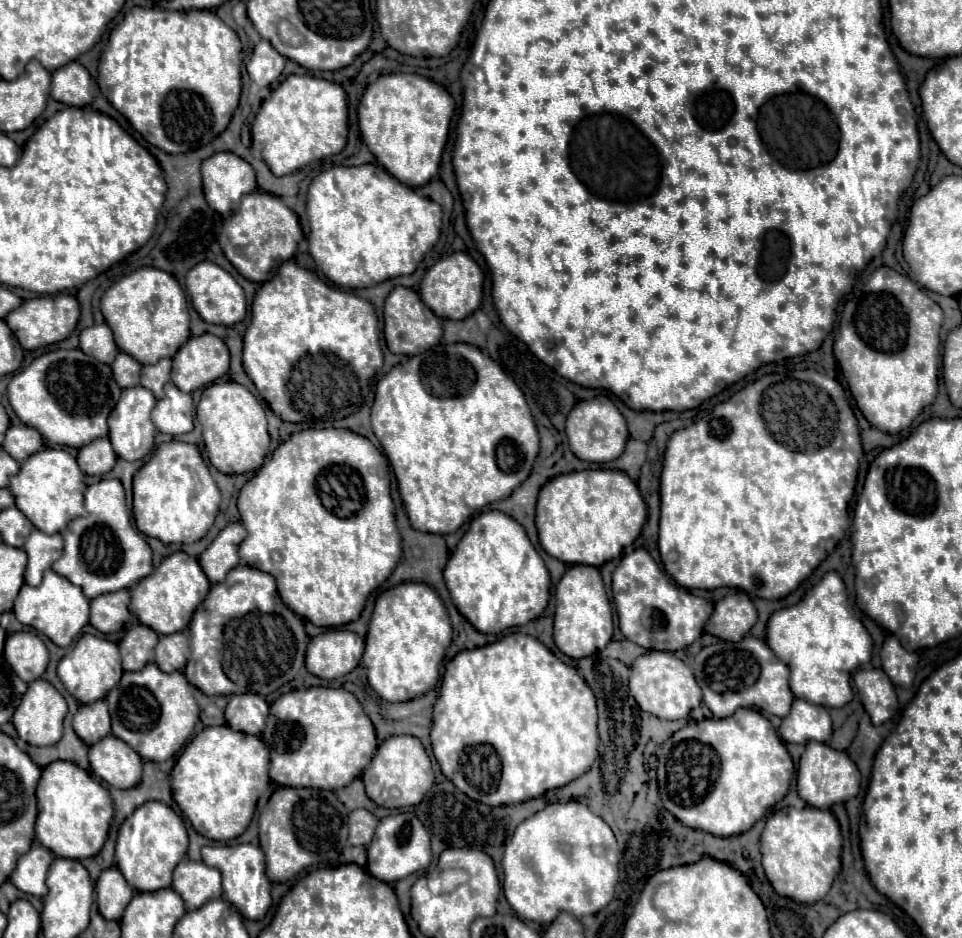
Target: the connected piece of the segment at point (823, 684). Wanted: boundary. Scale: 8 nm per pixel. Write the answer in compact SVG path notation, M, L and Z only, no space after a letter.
M826 572L798 604L774 612L768 620L766 642L790 666L794 696L826 708L840 708L852 700L850 676L872 656L872 638L854 616L846 586L836 572Z

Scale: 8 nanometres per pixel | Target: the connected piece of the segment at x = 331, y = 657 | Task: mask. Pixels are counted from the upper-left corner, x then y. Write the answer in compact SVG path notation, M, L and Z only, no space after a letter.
M330 630L314 636L306 652L306 668L320 678L334 680L352 672L364 654L364 638L350 630Z

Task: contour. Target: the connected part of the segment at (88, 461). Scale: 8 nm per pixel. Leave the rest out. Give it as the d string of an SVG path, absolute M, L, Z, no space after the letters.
M108 438L94 440L78 452L78 466L84 474L106 474L116 462L116 452Z

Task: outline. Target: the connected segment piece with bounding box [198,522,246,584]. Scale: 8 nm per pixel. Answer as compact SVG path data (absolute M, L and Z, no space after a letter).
M240 522L228 524L216 536L216 540L200 554L198 560L200 560L204 574L208 576L210 584L218 584L220 580L224 580L228 570L232 570L234 566L240 564L238 546L242 544L244 538L246 538L246 530Z

